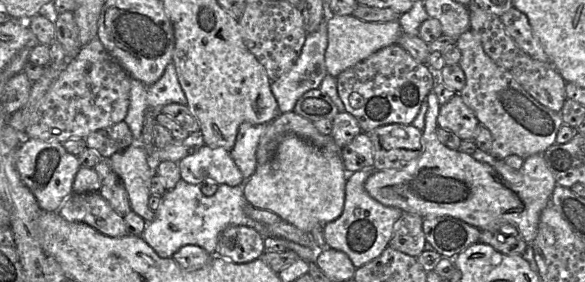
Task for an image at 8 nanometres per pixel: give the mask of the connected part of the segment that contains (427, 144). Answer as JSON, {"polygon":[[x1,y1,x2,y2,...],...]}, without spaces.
{"polygon":[[431,91,426,98,428,109,425,125,422,130,422,152,418,158,400,169,375,170,365,181,365,190,371,197,386,206,397,207,406,213,421,217,451,216,460,219,480,230,497,231,503,224,513,225,527,244,531,244,537,235,540,215,551,202,551,196,557,185,542,154,535,154,526,159,520,169,521,183,510,183,505,180,488,163,477,161,472,155,453,150,442,144,437,137,437,117,440,103,436,94]]}

